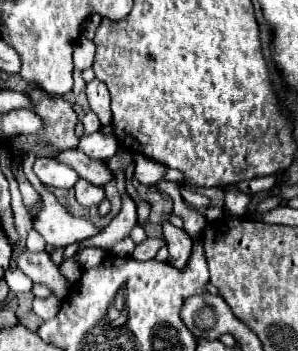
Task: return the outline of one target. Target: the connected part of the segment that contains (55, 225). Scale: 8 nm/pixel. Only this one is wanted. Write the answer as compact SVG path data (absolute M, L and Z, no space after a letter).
M41 188L41 196L43 210L33 220L33 228L49 246L69 246L79 237L92 237L99 232L89 220L71 216L49 188Z

